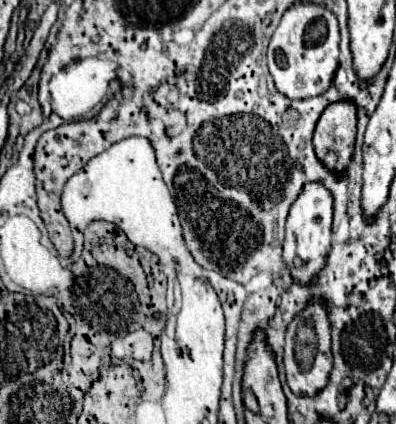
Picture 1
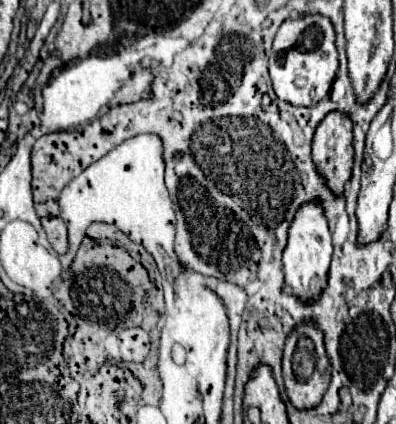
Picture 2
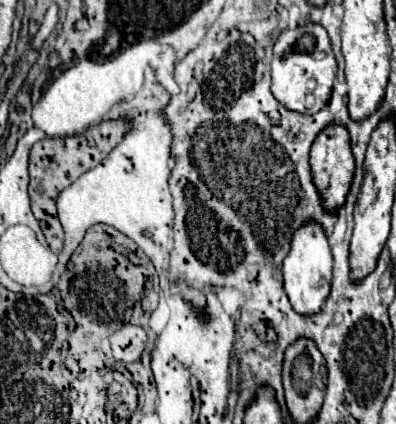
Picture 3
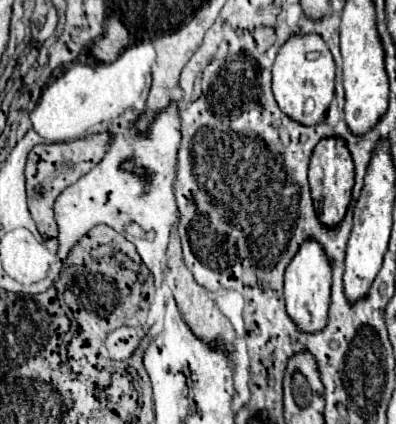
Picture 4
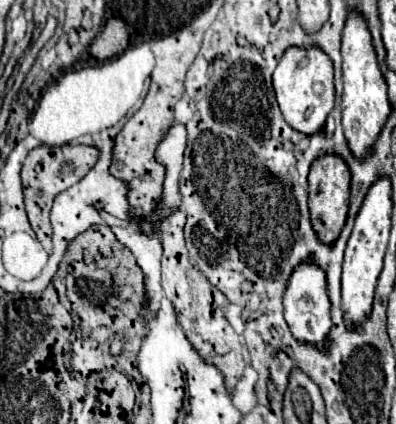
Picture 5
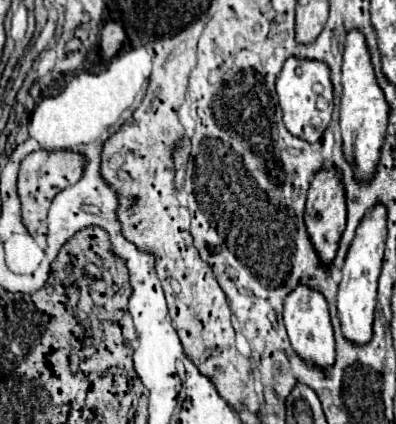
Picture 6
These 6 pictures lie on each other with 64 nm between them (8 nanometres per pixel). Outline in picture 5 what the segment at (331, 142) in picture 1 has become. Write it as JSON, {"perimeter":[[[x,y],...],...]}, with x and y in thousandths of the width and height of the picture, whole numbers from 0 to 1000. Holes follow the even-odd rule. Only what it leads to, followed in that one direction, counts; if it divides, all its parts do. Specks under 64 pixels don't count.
{"perimeter":[[[813,363],[793,377],[793,387],[783,392],[783,410],[778,410],[778,434],[783,434],[783,509],[788,509],[788,533],[798,542],[798,552],[808,557],[808,566],[818,571],[843,571],[859,557],[859,542],[869,538],[874,524],[874,505],[879,505],[879,472],[884,472],[884,396],[869,382],[864,368],[854,363]]]}

